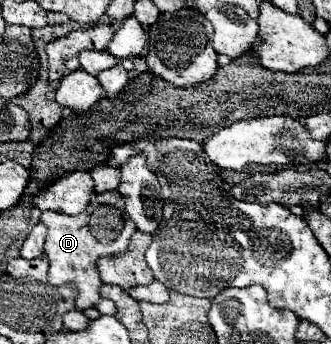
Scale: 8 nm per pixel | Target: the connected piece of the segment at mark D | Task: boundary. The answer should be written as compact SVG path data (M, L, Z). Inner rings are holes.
M118 192L94 194L86 210L78 216L66 216L62 212L46 210L42 212L40 220L48 228L48 236L44 244L44 252L50 260L48 280L56 286L74 282L78 286L78 298L76 298L78 310L94 306L100 300L100 286L102 286L100 274L96 270L96 260L100 256L112 256L124 252L128 248L132 234L136 232L134 222L130 220L130 216L126 216L122 196Z

